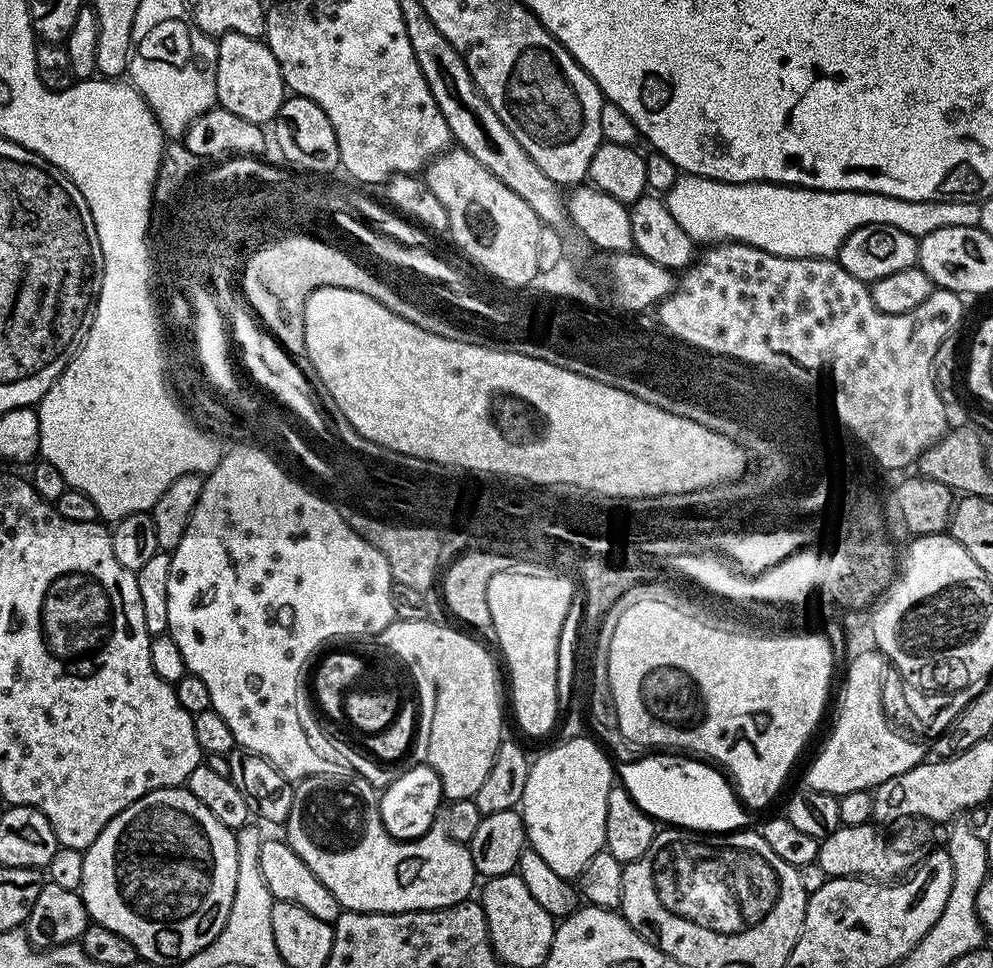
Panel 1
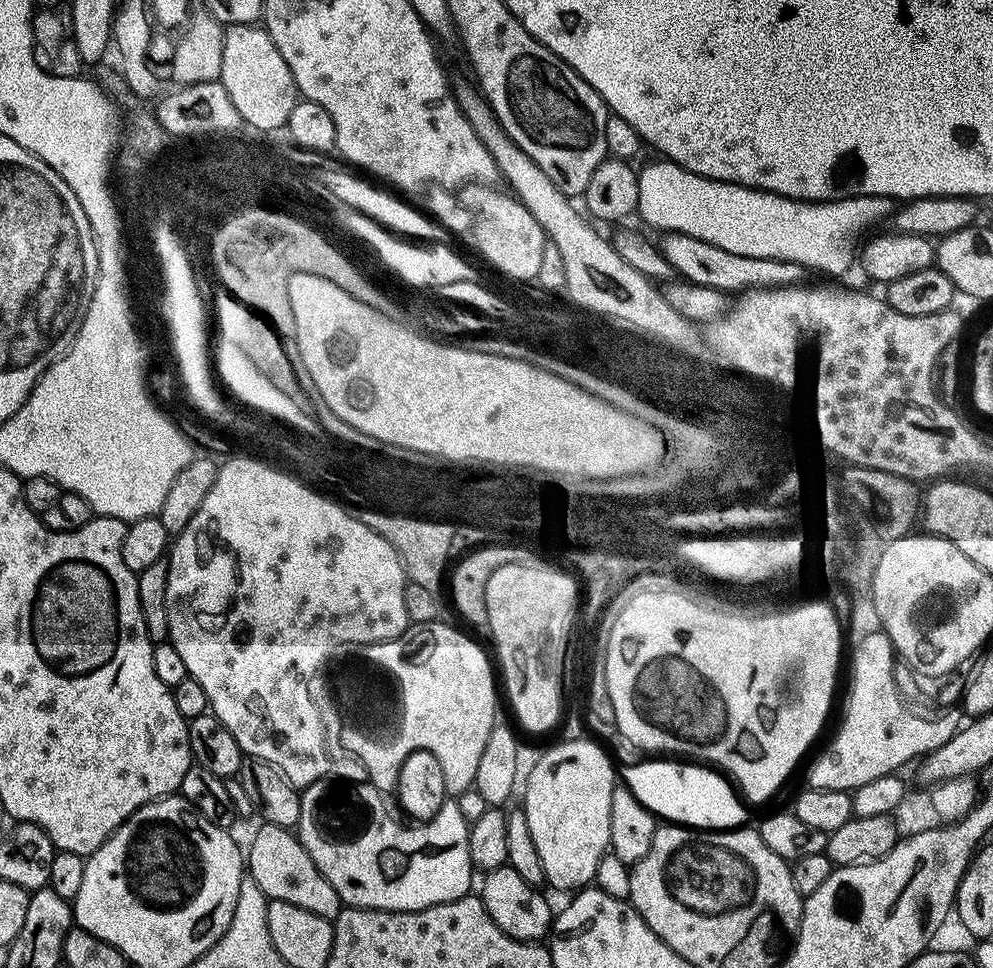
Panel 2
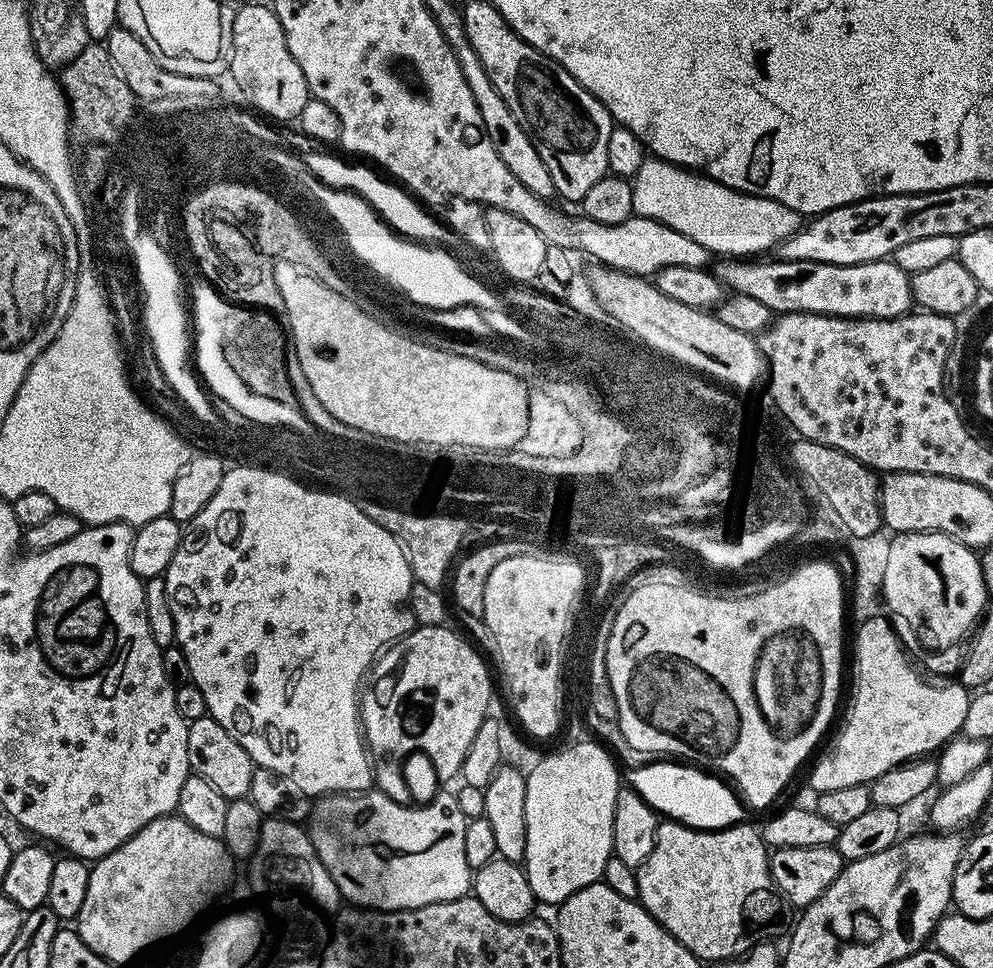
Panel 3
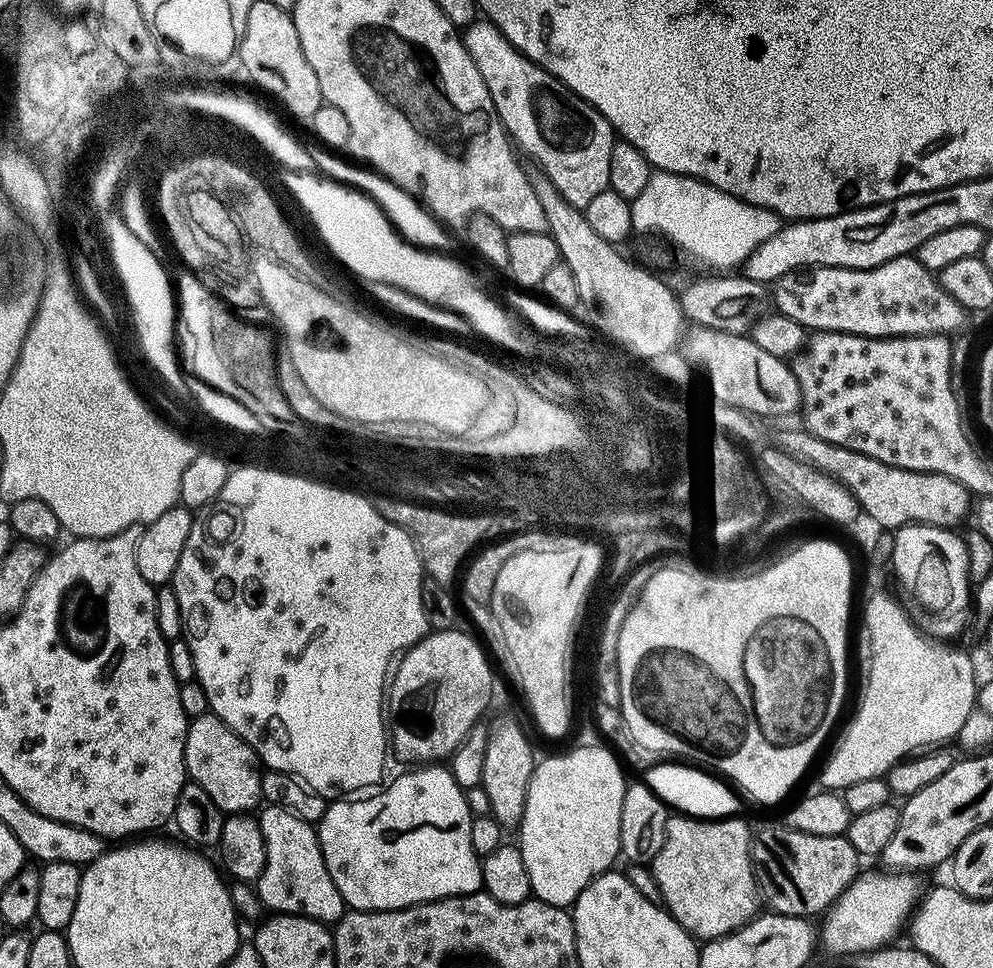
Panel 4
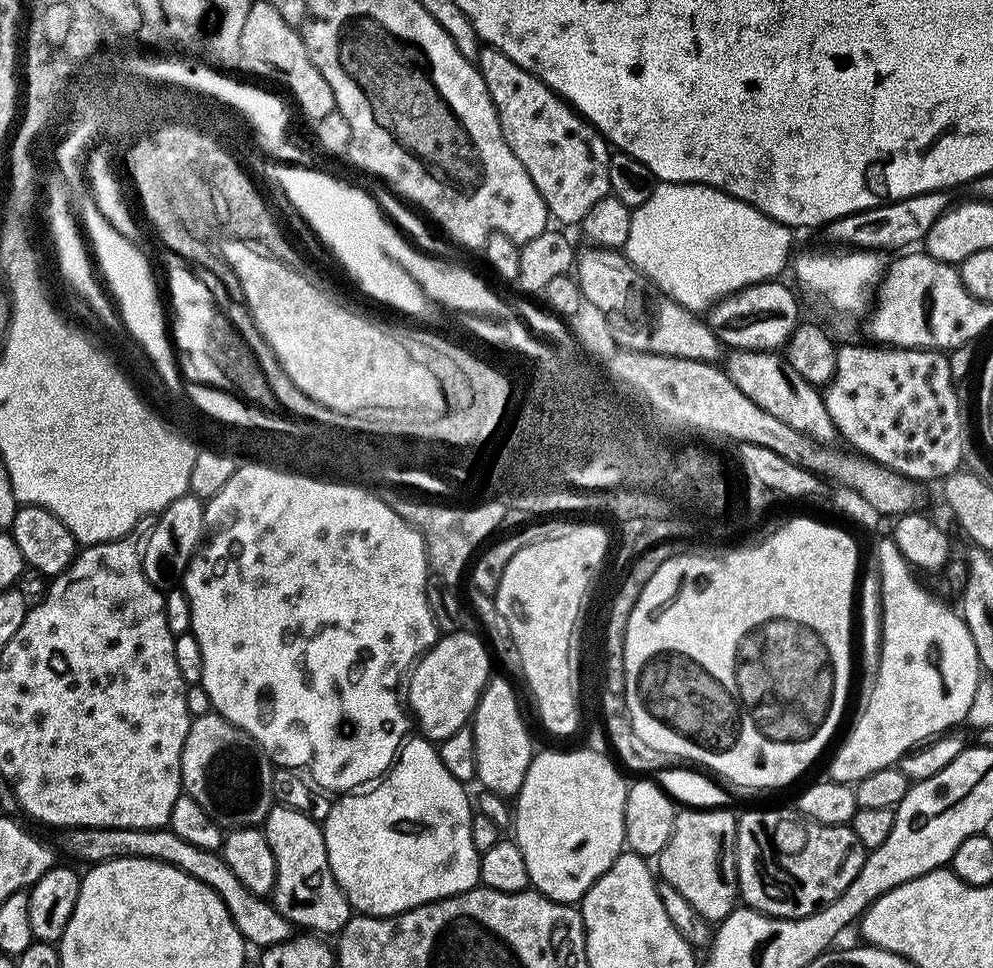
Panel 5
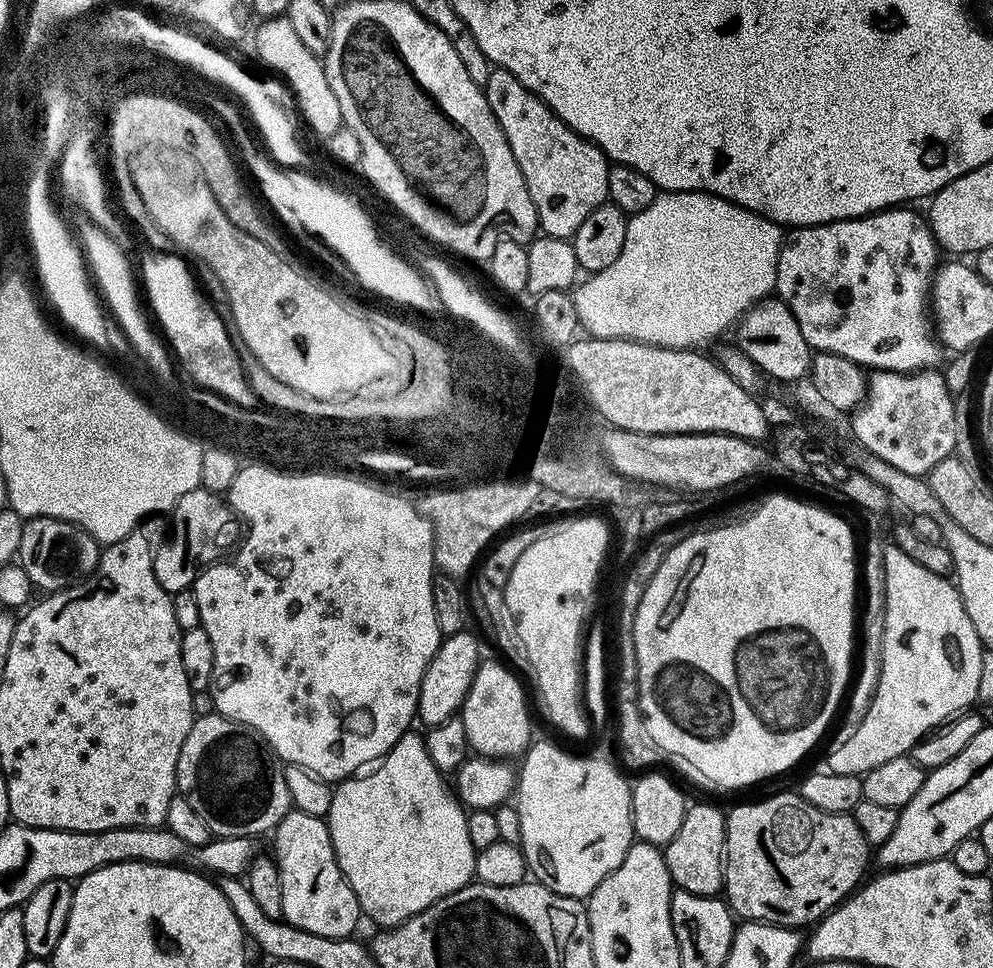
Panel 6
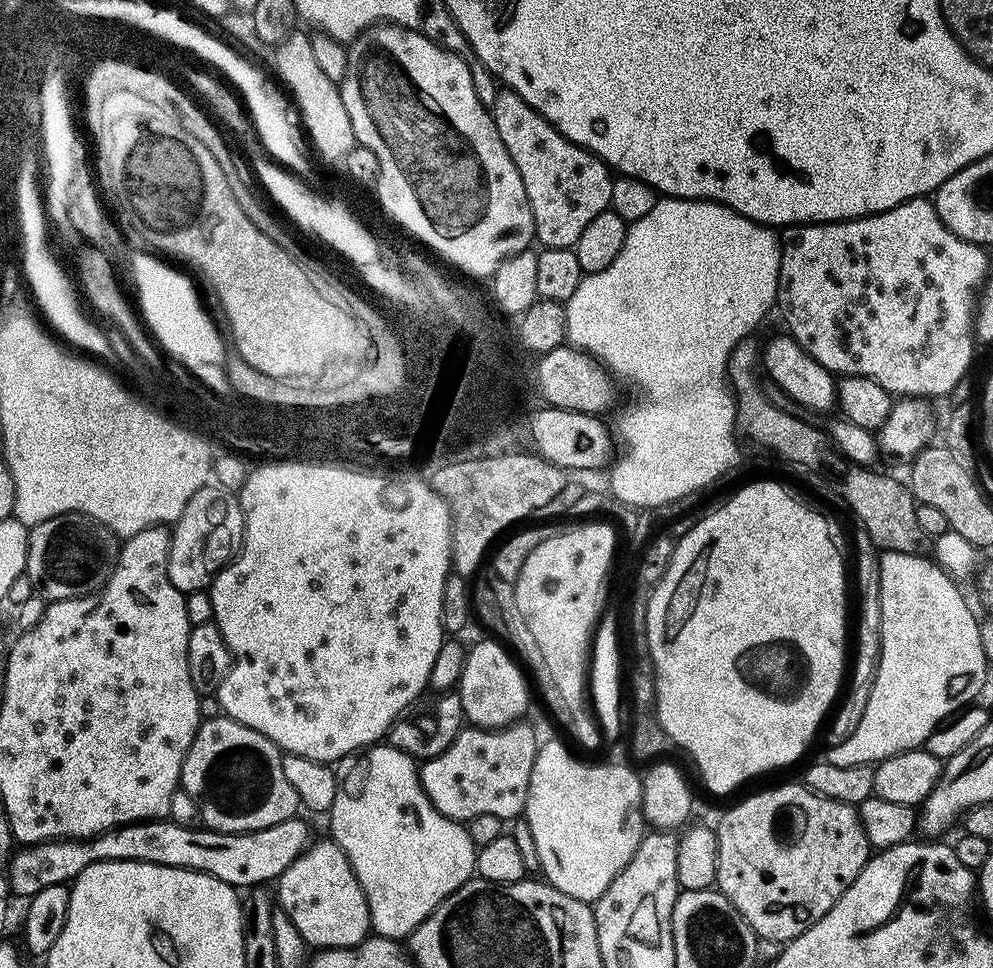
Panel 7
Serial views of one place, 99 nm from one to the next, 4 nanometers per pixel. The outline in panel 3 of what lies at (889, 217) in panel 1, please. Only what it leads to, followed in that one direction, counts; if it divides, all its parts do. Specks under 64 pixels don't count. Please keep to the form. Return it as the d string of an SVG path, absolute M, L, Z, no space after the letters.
M645 158L642 166L638 166L638 174L631 177L630 183L632 211L635 215L662 222L670 226L670 230L678 230L678 234L686 234L686 238L694 238L694 242L702 242L702 246L724 258L748 258L753 254L764 254L762 252L767 248L775 249L802 227L800 213L782 206L776 200L765 196L745 196L743 192L735 192L733 188L722 186L717 180L711 180L709 176L669 164L667 160Z

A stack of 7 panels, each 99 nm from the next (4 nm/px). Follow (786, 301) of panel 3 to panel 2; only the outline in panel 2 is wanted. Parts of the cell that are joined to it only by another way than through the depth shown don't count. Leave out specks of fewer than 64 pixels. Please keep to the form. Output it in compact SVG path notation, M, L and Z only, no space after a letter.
M668 232L665 237L664 241L659 241L658 247L677 277L690 284L710 286L725 294L739 294L745 288L787 288L799 285L803 281L800 279L806 276L806 269L794 262L730 254L730 250L722 250L722 246L702 242L702 238L694 238L681 232Z

